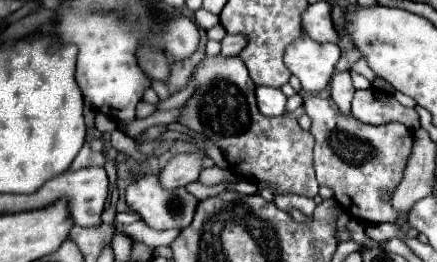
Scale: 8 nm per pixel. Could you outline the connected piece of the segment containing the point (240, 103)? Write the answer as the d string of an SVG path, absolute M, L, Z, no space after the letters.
M237 56L203 58L195 68L195 84L197 90L191 100L187 100L179 122L213 140L221 148L231 174L241 180L265 182L271 186L273 194L317 196L319 184L313 170L313 134L303 130L293 114L267 118L257 110L255 84Z

